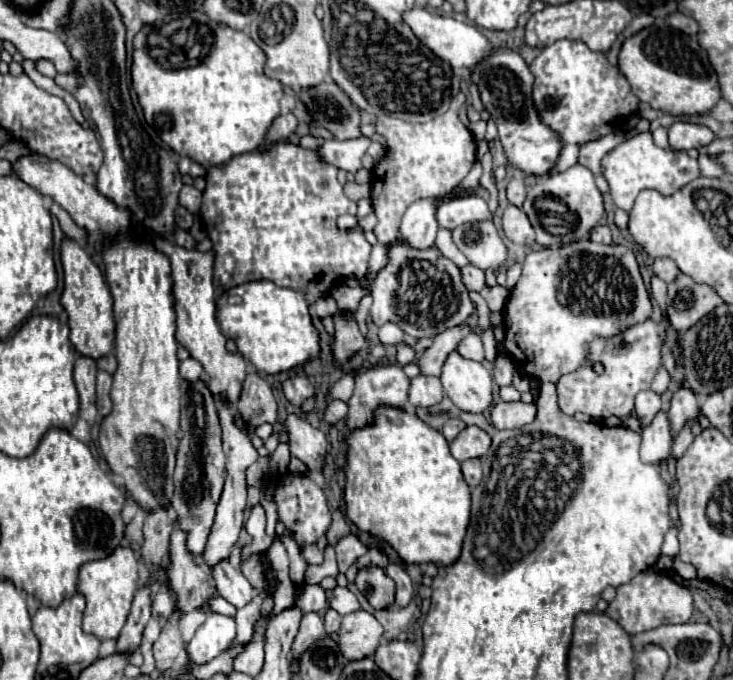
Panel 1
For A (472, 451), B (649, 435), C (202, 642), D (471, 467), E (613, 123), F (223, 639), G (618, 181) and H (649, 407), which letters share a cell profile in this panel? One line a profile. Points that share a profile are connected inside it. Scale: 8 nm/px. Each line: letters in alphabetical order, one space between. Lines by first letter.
A
B
C F
D
E
G
H

